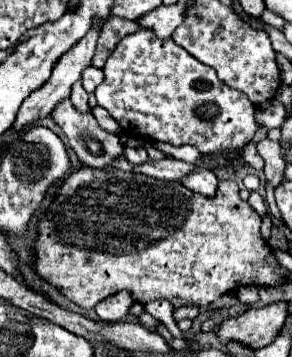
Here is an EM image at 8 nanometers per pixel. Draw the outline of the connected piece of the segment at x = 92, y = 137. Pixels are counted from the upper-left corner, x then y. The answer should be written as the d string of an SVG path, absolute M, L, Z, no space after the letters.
M68 99L66 103L58 103L50 117L64 129L70 149L88 167L110 167L110 163L124 153L118 135L104 131L92 113L84 115L76 111Z

